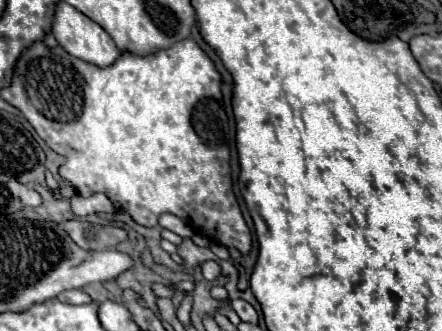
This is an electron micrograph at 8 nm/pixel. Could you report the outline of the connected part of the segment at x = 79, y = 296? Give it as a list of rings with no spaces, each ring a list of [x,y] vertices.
[[[66,290],[62,294],[58,294],[60,302],[68,302],[68,304],[88,304],[92,302],[92,298],[88,294],[84,294],[82,290]]]

